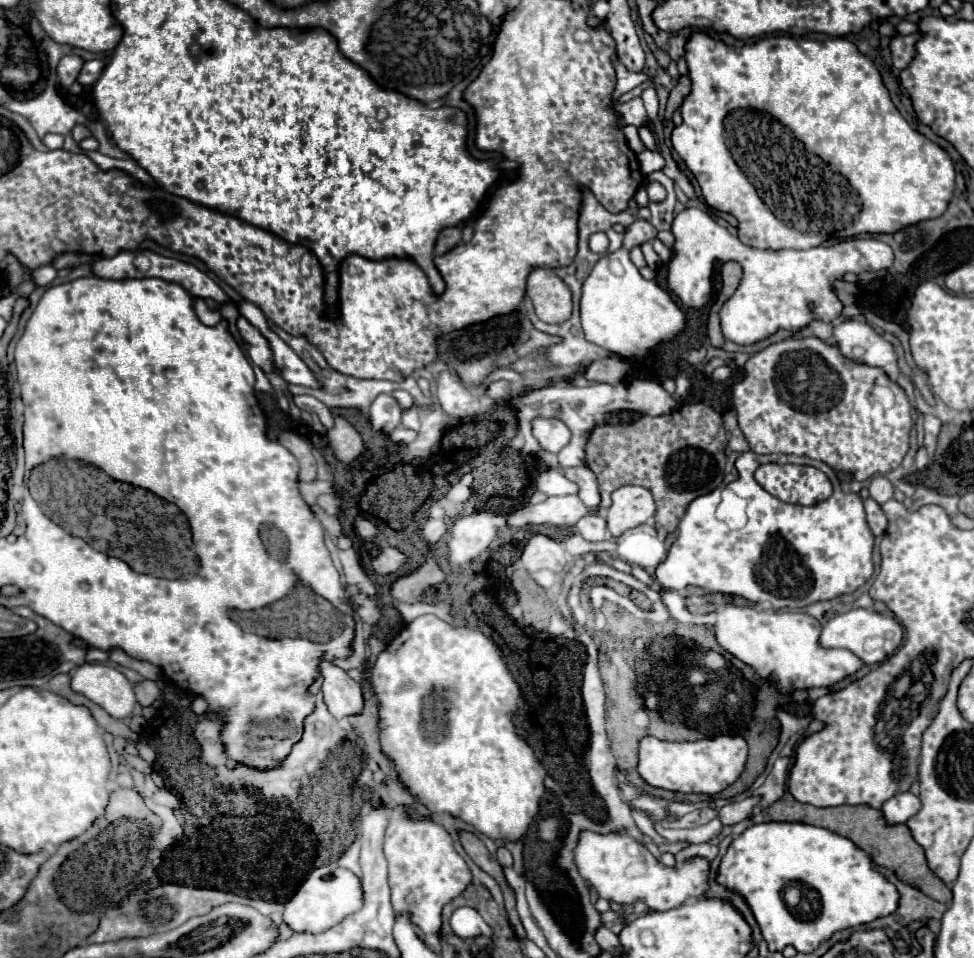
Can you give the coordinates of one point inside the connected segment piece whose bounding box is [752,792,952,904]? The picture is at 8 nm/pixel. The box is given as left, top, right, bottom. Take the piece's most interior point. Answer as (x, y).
(893, 847)

